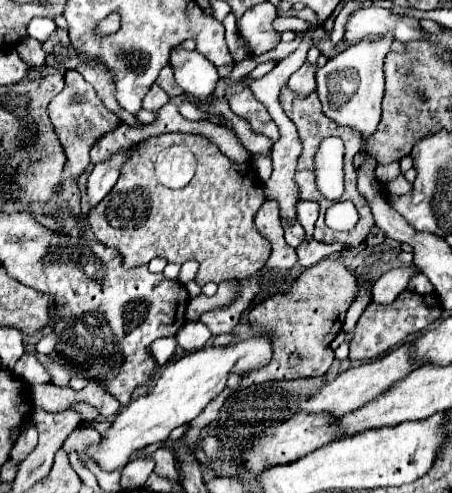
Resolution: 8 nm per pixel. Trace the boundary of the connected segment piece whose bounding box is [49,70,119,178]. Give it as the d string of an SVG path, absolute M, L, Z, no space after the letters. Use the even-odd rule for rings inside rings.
M69 70L65 74L65 82L67 82L65 89L55 96L51 104L49 104L49 118L51 118L53 126L55 126L55 132L57 132L59 140L61 140L61 144L63 144L65 152L67 152L67 166L71 170L71 176L79 178L85 172L87 164L89 164L91 146L105 132L113 130L119 120L115 118L115 114L111 114L103 106L103 102L97 98L93 86L89 86L89 82L85 82L79 72ZM75 96L79 96L79 98L75 98Z

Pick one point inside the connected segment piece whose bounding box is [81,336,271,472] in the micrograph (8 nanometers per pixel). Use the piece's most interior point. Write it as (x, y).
(186, 386)

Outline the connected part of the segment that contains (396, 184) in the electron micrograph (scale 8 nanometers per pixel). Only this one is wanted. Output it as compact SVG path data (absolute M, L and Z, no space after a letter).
M399 174L395 180L391 180L387 184L387 190L389 190L389 194L409 194L413 190L413 186L405 180L403 174Z

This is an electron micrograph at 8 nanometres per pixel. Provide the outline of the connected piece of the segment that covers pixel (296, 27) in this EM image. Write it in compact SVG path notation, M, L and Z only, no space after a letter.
M277 17L273 22L273 27L280 34L287 30L296 32L305 31L309 23L297 17Z

